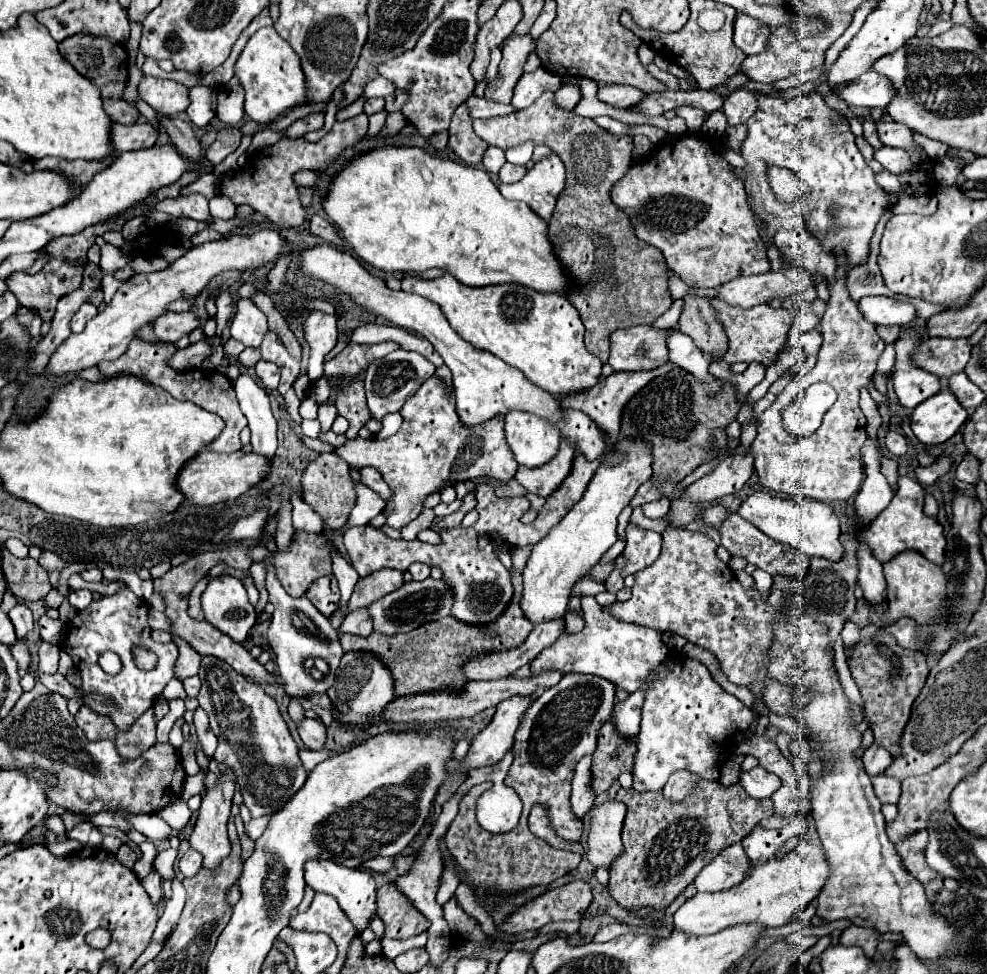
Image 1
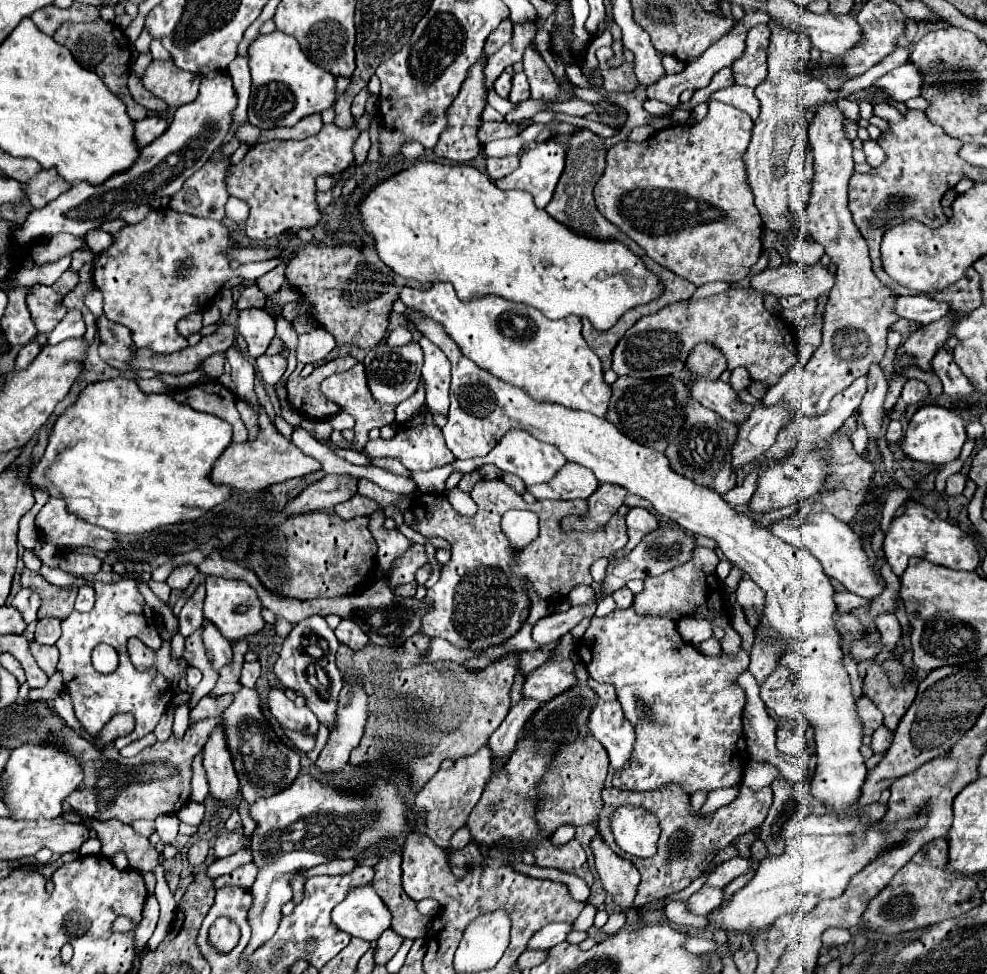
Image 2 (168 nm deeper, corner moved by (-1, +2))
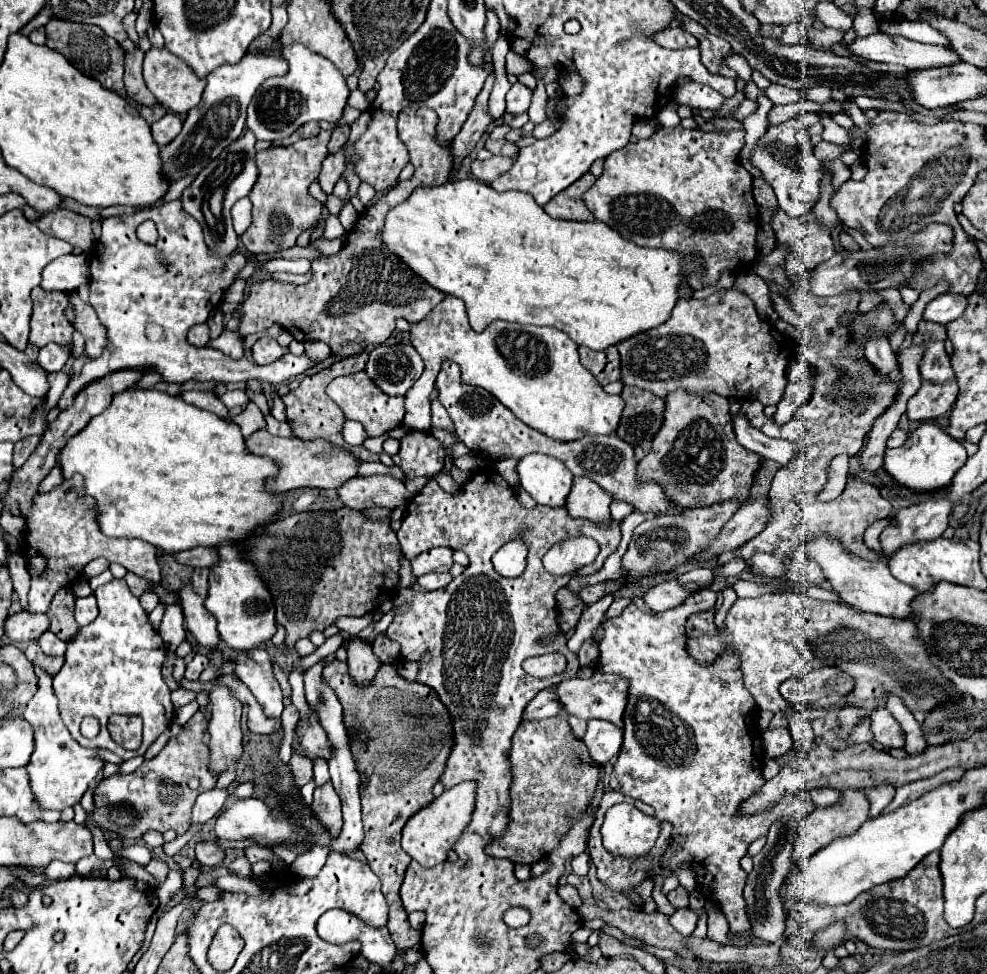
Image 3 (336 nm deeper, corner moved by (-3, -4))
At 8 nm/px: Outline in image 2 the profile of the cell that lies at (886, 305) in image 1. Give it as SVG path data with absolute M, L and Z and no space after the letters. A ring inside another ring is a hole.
M924 294L898 296L894 302L894 314L898 314L900 318L906 318L906 320L912 320L920 326L926 326L926 324L946 316L948 304L936 302Z

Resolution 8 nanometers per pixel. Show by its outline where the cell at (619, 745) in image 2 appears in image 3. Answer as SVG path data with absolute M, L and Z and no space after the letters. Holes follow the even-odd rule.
M588 720L588 730L586 730L582 742L586 744L588 754L594 762L606 764L612 756L616 756L620 752L622 730L612 726L610 722Z

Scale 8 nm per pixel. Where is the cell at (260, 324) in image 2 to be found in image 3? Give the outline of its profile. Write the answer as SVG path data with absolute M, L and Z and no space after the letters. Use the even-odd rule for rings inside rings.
M268 338L256 342L252 348L252 356L254 356L256 364L272 364L278 358L282 358L284 354L288 354L288 348L282 348L278 342L268 340Z

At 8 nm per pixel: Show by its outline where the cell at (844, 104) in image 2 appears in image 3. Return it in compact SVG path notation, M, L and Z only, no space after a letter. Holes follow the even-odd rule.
M810 86L808 90L804 88L804 90L802 90L802 98L804 98L804 100L812 100L812 102L820 102L820 104L832 100L832 98L830 98L830 90L824 88L824 86Z

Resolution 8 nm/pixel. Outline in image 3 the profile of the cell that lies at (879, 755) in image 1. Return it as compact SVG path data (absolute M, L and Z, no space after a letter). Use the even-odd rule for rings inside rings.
M878 708L870 714L872 720L872 734L874 740L884 748L884 750L892 750L892 748L904 748L904 732L900 728L900 724L894 720L894 716L886 710L886 708Z

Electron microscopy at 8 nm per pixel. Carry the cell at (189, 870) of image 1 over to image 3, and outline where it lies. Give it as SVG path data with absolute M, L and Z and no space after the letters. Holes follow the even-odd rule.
M204 840L204 842L198 842L196 844L196 860L202 866L214 868L214 866L222 864L224 858L226 858L226 852L218 846L216 840Z

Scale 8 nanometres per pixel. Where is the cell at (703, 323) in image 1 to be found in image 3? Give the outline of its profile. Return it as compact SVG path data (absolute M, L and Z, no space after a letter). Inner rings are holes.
M676 390L666 396L664 422L662 422L662 428L656 432L656 438L652 440L650 454L646 454L638 462L638 480L640 482L652 480L660 484L664 488L666 498L684 510L704 508L704 506L720 504L726 500L736 500L740 504L746 504L750 500L750 488L760 464L762 464L762 458L758 454L744 450L736 442L730 404L726 398L720 398L718 394L710 394L702 398L702 396L690 396L684 390Z

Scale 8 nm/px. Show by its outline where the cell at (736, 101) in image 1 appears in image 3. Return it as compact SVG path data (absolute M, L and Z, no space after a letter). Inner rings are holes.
M682 126L660 128L654 136L628 144L604 160L604 172L594 186L582 196L586 208L596 220L618 230L624 238L646 248L664 248L690 256L700 252L704 258L704 274L692 274L690 282L696 290L716 286L724 270L736 270L742 264L754 262L758 208L752 198L752 176L738 164L738 154L744 146L744 130L704 132L684 130ZM692 234L692 248L684 248L684 240Z

